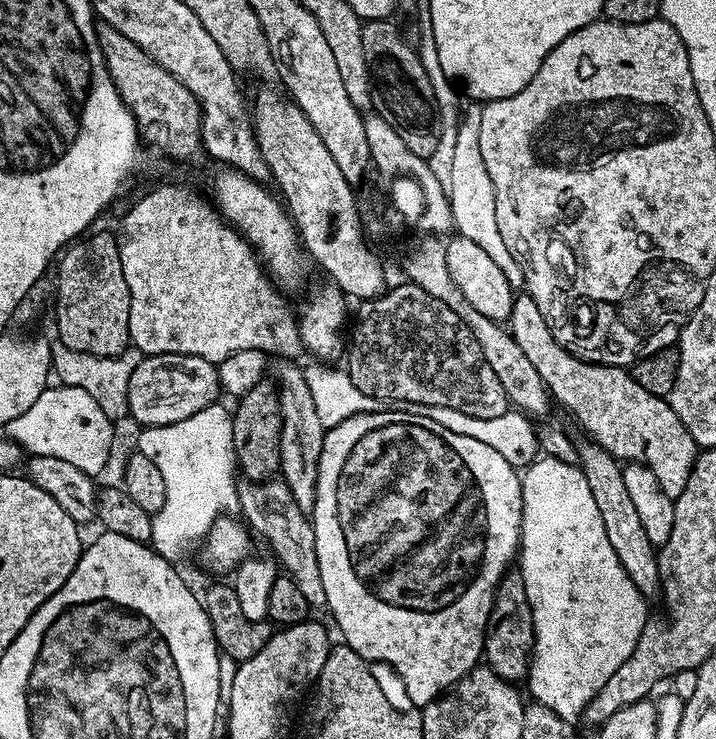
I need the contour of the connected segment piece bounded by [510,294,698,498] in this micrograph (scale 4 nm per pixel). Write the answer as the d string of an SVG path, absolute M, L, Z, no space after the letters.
M521 294L513 299L510 331L514 342L530 358L534 370L538 370L555 403L565 404L580 419L591 439L621 462L645 464L668 496L675 498L686 490L686 482L696 464L698 445L689 425L665 397L650 394L638 386L631 371L606 364L588 364L570 355L556 341L546 318L542 318L542 310L538 310L538 302L530 295Z

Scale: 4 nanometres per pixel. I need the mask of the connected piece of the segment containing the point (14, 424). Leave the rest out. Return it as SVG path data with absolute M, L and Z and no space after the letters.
M61 384L57 388L45 388L34 406L26 414L18 414L6 426L7 439L20 445L25 453L46 458L62 458L78 466L87 476L99 477L99 472L112 456L112 428L114 421L106 416L86 391L76 386Z

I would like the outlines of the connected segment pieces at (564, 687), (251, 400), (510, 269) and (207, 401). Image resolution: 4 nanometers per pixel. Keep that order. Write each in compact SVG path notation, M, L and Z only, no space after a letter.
M320 362L312 363L316 364L307 365L304 368L304 377L306 378L306 386L310 386L310 394L314 398L314 410L318 410L318 418L322 418L322 426L325 430L333 428L338 422L342 422L354 414L358 414L362 411L361 408L366 402L367 411L370 412L404 412L417 414L418 417L431 418L434 422L438 422L440 426L444 426L456 434L465 434L466 437L477 438L479 441L486 442L492 449L498 450L502 454L502 458L510 463L513 468L517 470L523 469L520 489L522 490L522 514L524 517L520 523L518 571L520 571L526 582L526 598L530 598L530 610L534 614L534 634L536 635L534 650L532 651L532 663L528 669L526 685L528 684L529 690L532 691L531 699L535 703L544 704L548 708L553 708L564 720L572 722L575 721L575 716L576 719L583 717L584 709L595 700L596 695L602 690L602 686L606 686L606 678L610 678L610 674L614 674L614 670L618 670L618 666L622 666L622 662L626 662L626 658L630 658L630 654L634 654L634 646L638 646L638 638L642 634L646 622L650 619L650 612L648 612L649 601L638 590L638 586L634 584L630 578L630 574L622 566L618 554L614 552L614 546L610 544L610 538L606 536L606 525L602 522L602 513L598 510L597 503L594 502L594 494L590 494L590 482L586 482L583 470L575 464L567 464L565 460L560 460L557 456L549 456L547 454L541 455L541 460L534 461L525 470L523 467L528 465L537 453L539 454L540 447L539 440L536 436L535 425L525 413L518 410L509 410L506 414L502 414L501 417L497 418L478 419L472 418L468 414L463 414L461 411L452 410L449 407L426 406L424 403L408 402L405 399L374 398L373 396L369 396L366 400L366 397L362 394L362 390L358 390L358 386L354 386L354 382L350 382L347 371L343 367L328 368L332 366L325 366Z
M260 381L254 389L239 397L235 404L237 406L232 412L233 448L239 471L243 471L252 482L271 479L279 471L280 465L281 412L278 389L273 381Z
M469 103L463 109L458 128L458 142L455 143L454 163L451 166L451 183L447 190L448 201L452 207L454 228L459 235L470 238L470 242L478 242L490 258L498 266L502 266L502 274L506 274L509 284L523 285L526 272L521 261L502 242L502 234L498 234L498 218L494 218L494 182L490 182L490 174L482 162L482 154L478 146L478 130L480 129L481 105Z
M198 355L144 356L128 380L128 413L141 427L180 422L215 403L221 395L217 365Z

